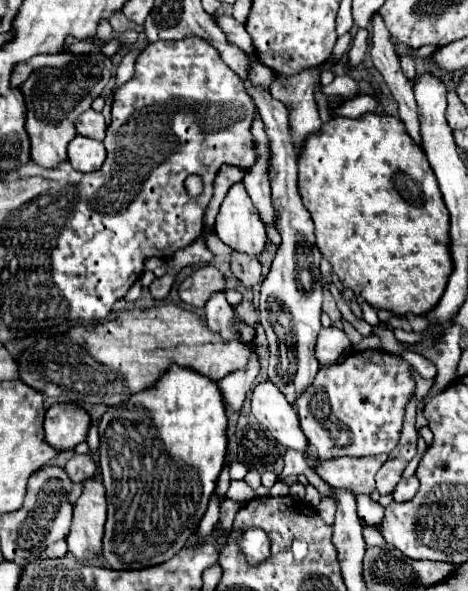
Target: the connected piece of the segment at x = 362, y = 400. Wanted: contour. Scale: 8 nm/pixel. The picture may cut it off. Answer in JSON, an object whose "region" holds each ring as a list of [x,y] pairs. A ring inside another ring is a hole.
{"region":[[[366,349],[350,353],[340,365],[320,369],[306,393],[296,397],[300,429],[320,459],[330,457],[374,457],[388,455],[398,443],[402,429],[402,409],[406,397],[414,393],[410,365],[398,355]]]}

